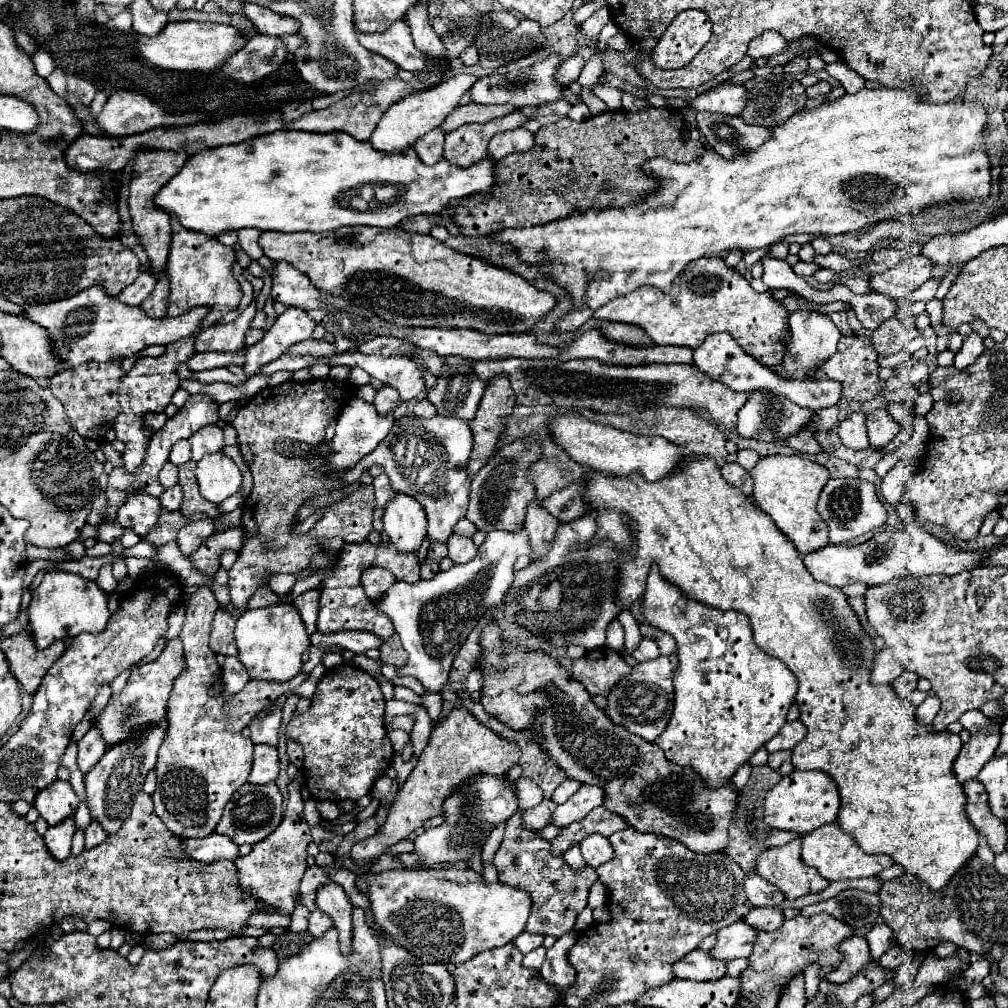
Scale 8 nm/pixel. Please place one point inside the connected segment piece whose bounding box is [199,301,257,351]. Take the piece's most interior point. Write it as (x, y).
(229, 337)

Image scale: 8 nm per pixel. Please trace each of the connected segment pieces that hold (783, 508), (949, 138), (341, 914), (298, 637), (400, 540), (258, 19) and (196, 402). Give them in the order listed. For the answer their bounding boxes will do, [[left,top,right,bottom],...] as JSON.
[[751,455,831,553],[493,87,991,331],[315,881,351,953],[235,603,309,681],[383,493,427,553],[243,3,301,35],[107,395,219,521]]

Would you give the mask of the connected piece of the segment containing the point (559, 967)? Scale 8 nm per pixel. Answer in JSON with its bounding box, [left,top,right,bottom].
[539,931,577,987]

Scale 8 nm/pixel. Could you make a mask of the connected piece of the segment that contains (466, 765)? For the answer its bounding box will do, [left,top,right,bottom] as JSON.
[351,709,521,863]

